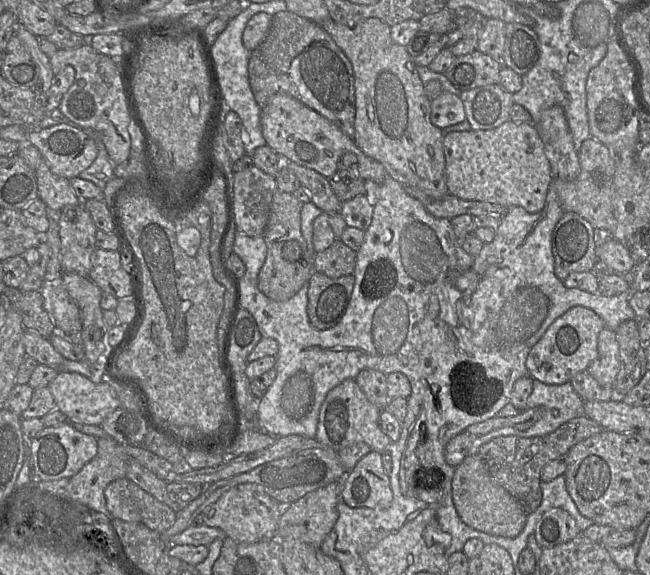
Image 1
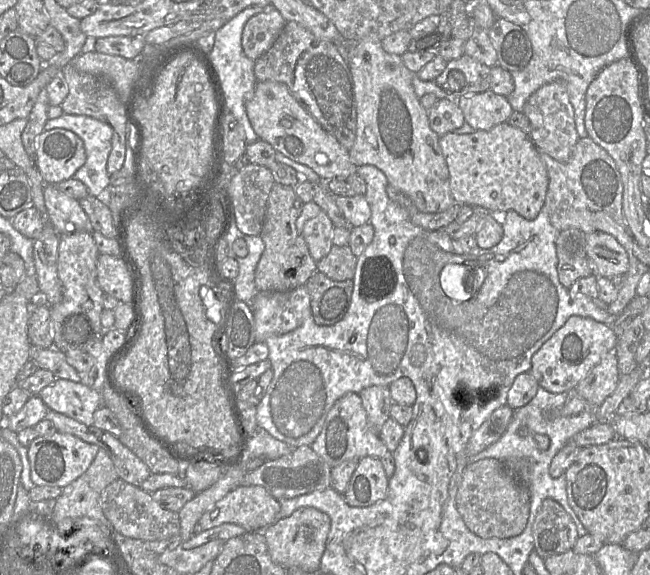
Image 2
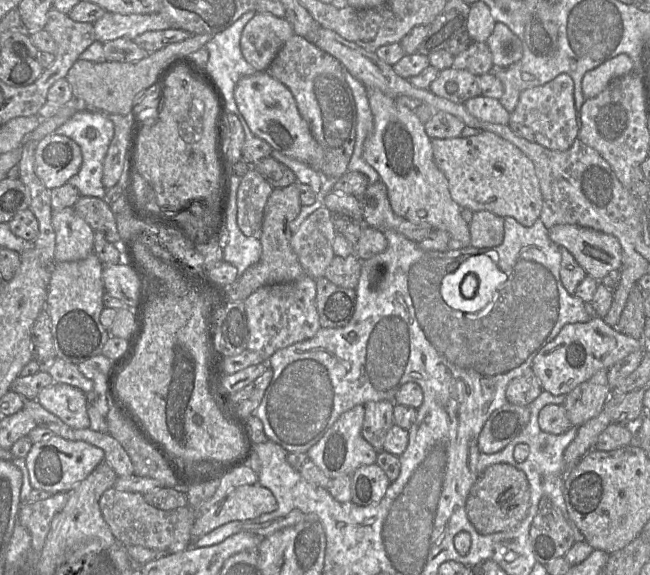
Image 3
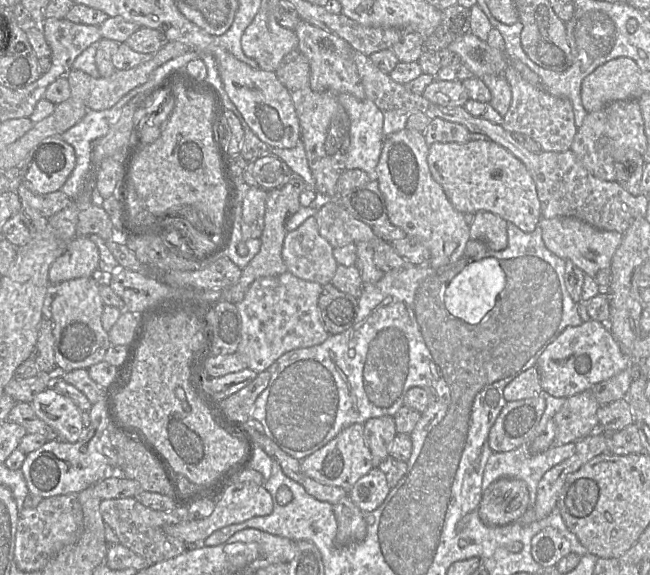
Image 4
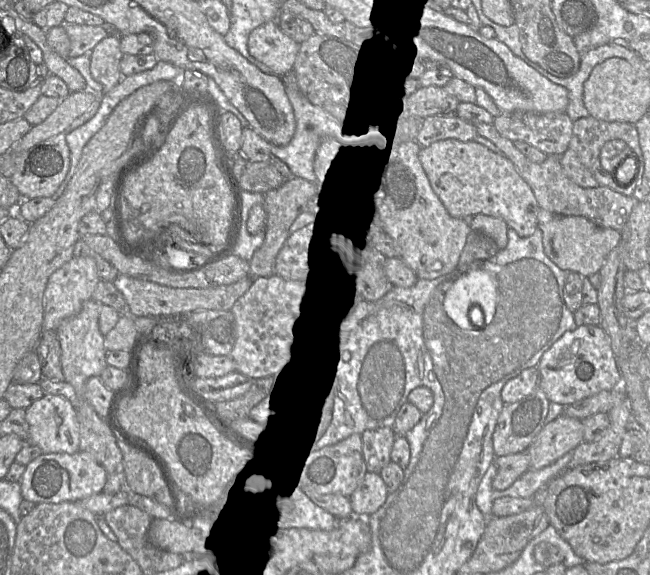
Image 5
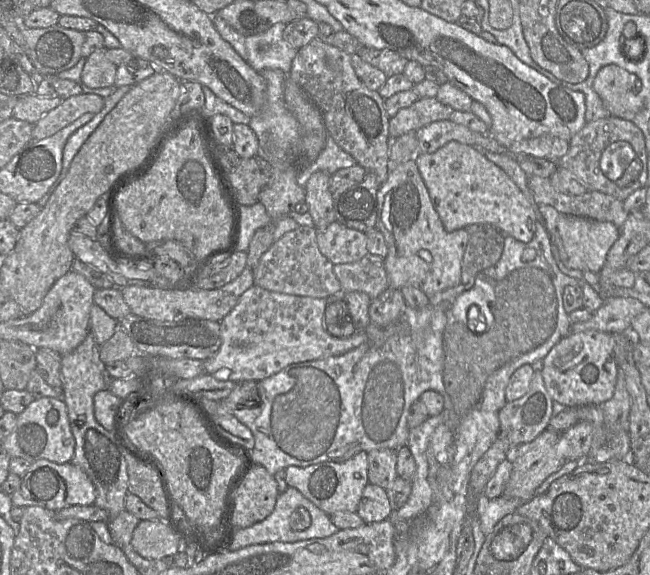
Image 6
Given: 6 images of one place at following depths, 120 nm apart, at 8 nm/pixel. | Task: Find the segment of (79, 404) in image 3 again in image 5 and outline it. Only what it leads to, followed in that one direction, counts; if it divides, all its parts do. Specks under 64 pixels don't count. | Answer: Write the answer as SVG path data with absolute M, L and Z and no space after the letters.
M52 394L34 401L25 409L25 418L29 425L27 442L39 447L42 453L67 453L79 451L80 430L74 405L68 399Z

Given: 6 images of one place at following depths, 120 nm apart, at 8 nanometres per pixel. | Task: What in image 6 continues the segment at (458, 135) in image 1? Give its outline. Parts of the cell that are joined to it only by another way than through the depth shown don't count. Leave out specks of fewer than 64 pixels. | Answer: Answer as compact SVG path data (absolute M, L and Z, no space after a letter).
M450 141L430 154L417 154L415 161L431 201L447 232L470 225L490 225L504 235L528 243L535 234L538 207L534 207L497 165L478 148Z

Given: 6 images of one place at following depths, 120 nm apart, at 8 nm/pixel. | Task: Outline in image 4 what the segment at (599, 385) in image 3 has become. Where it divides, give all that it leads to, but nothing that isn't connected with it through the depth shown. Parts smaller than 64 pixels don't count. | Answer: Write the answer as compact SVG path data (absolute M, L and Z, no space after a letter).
M591 390L566 398L561 409L553 417L556 425L553 445L575 443L597 432L599 407Z

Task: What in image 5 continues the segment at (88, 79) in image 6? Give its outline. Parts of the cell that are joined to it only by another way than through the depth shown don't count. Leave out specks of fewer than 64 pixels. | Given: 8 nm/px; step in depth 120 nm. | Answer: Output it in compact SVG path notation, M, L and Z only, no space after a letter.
M108 35L93 48L90 73L102 85L103 91L112 90L122 79L119 71L122 56L120 37L117 35Z

